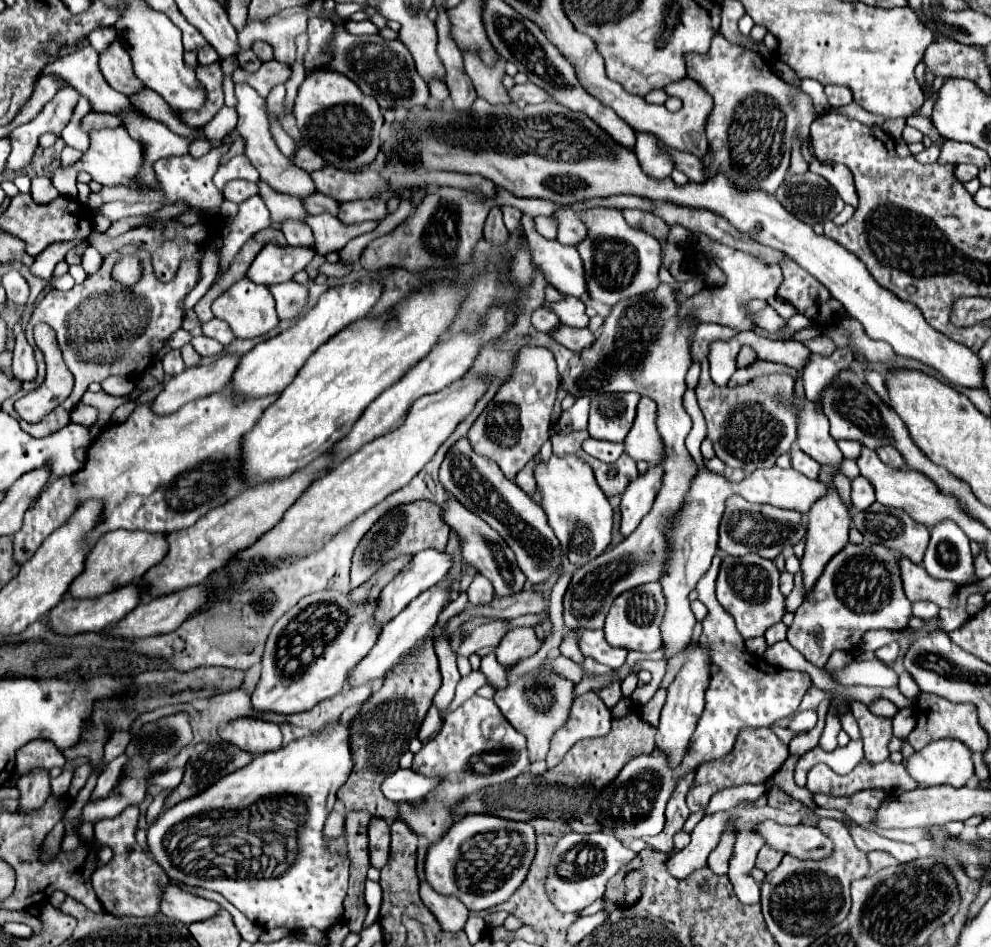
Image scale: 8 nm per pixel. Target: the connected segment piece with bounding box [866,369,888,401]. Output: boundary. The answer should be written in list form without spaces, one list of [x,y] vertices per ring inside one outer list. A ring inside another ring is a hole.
[[[868,369],[868,371],[866,371],[866,383],[868,383],[878,395],[882,395],[882,399],[888,401],[888,391],[886,391],[886,385],[884,385],[884,377],[882,377],[878,371]]]

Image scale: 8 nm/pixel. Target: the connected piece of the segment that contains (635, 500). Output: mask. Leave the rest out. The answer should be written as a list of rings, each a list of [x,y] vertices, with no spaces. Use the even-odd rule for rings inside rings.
[[[652,465],[648,467],[646,473],[638,475],[638,479],[634,479],[626,487],[620,503],[620,511],[622,511],[620,533],[624,537],[628,537],[640,525],[642,517],[650,513],[662,483],[662,475],[664,475],[664,469],[660,465]]]

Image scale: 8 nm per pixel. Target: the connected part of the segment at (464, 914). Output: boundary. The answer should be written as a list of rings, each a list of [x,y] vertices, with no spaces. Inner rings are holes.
[[[426,881],[420,883],[420,899],[422,903],[436,915],[444,931],[460,931],[466,925],[470,911],[464,903],[460,903],[454,895],[440,895],[436,893]]]

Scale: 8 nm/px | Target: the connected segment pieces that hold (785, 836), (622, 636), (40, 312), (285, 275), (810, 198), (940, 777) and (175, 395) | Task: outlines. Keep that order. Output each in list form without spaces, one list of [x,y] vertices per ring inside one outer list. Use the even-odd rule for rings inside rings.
[[[764,821],[758,825],[766,843],[774,849],[790,853],[798,859],[822,859],[832,851],[832,841],[822,835],[818,827],[810,825],[778,825],[774,821]]]
[[[660,583],[640,585],[620,595],[616,603],[612,605],[606,617],[606,625],[604,625],[606,641],[612,647],[624,647],[630,651],[642,651],[642,653],[656,651],[660,649],[660,629],[658,627],[662,623],[662,617],[664,617],[664,595],[660,591]]]
[[[126,247],[122,251],[114,251],[112,255],[106,255],[98,273],[86,277],[84,283],[74,285],[66,293],[64,291],[50,291],[36,305],[36,309],[32,311],[32,317],[30,317],[30,321],[26,325],[26,339],[34,347],[34,353],[36,353],[34,357],[36,357],[36,363],[38,363],[38,375],[32,381],[24,381],[22,389],[16,395],[12,395],[10,399],[6,399],[4,405],[2,405],[4,411],[12,413],[20,421],[20,427],[28,435],[32,435],[32,437],[46,437],[46,435],[52,435],[54,431],[62,429],[64,425],[68,425],[70,423],[70,413],[80,403],[80,397],[88,389],[88,385],[94,383],[94,381],[102,383],[110,375],[124,375],[126,363],[128,363],[128,375],[124,375],[124,377],[140,375],[148,367],[148,363],[152,361],[150,339],[154,339],[154,337],[168,339],[174,331],[178,331],[182,327],[182,319],[184,319],[182,299],[200,281],[200,263],[196,259],[184,259],[180,263],[178,271],[176,271],[176,277],[172,281],[164,283],[164,281],[160,281],[154,275],[152,257],[146,251],[138,249],[136,255],[144,263],[144,273],[142,273],[142,279],[138,281],[138,285],[124,287],[124,285],[114,283],[110,279],[112,265],[124,253],[134,253],[134,251],[136,251],[136,247]],[[126,301],[130,305],[130,311],[126,311]],[[38,323],[46,323],[46,325],[50,325],[56,331],[58,343],[60,343],[62,353],[64,353],[64,363],[66,363],[66,367],[74,375],[74,391],[70,393],[70,397],[60,407],[50,411],[42,421],[26,423],[14,411],[14,401],[20,399],[22,395],[30,393],[32,389],[36,389],[44,381],[44,357],[36,349],[34,337],[32,337],[32,329]]]
[[[266,245],[248,269],[248,279],[258,285],[274,285],[290,281],[296,271],[306,269],[306,265],[316,255],[314,247],[280,247]]]
[[[810,171],[804,175],[788,173],[774,197],[786,211],[808,225],[832,221],[844,209],[836,189],[824,177]]]
[[[944,739],[914,753],[906,769],[918,785],[962,787],[974,775],[974,761],[972,751],[962,741]]]
[[[226,353],[218,361],[210,365],[196,365],[180,375],[174,375],[164,389],[154,399],[156,413],[174,413],[184,403],[198,399],[200,395],[208,395],[212,391],[222,391],[230,381],[240,363],[238,355]]]

